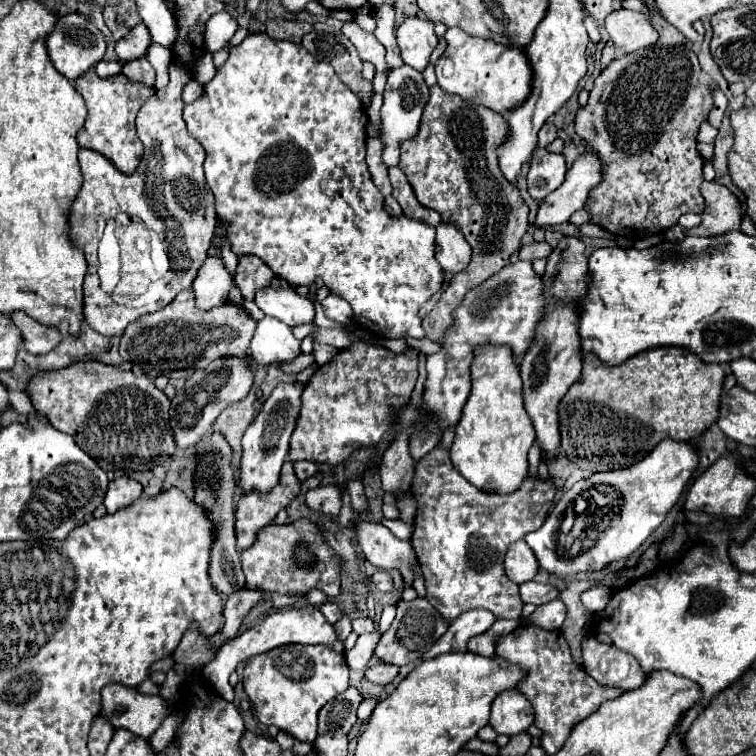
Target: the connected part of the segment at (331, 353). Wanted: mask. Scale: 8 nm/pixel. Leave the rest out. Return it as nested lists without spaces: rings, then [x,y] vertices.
[[[319,343],[313,345],[313,357],[315,357],[317,365],[325,365],[325,363],[329,363],[335,355],[337,355],[337,349],[331,347],[331,345],[319,345]]]

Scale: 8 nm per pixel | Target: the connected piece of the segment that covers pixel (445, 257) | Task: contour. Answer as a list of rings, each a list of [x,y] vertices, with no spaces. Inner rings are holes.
[[[441,221],[437,225],[437,251],[435,259],[447,273],[459,273],[467,269],[471,259],[471,245],[457,225],[451,221]]]

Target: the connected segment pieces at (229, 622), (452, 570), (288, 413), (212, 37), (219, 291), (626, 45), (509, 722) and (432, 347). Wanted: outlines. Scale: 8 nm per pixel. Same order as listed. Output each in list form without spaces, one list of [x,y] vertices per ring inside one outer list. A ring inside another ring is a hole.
[[[243,589],[243,591],[233,593],[233,597],[227,599],[227,603],[225,603],[225,611],[223,611],[225,625],[223,625],[221,631],[217,631],[215,635],[209,637],[209,643],[211,643],[213,649],[221,649],[221,645],[225,645],[231,637],[237,635],[243,617],[245,617],[245,615],[249,613],[249,609],[261,599],[261,595],[263,595],[261,591]]]
[[[435,447],[433,451],[429,451],[425,457],[421,457],[415,463],[411,491],[419,503],[419,511],[417,511],[415,525],[413,525],[411,545],[417,553],[417,559],[419,559],[419,565],[423,571],[423,579],[425,579],[425,587],[427,587],[427,601],[447,621],[453,621],[455,617],[459,617],[461,613],[465,613],[469,609],[487,609],[497,619],[519,619],[521,609],[523,609],[519,585],[513,583],[505,575],[503,559],[505,559],[507,547],[511,543],[537,531],[545,523],[545,517],[547,517],[553,497],[557,493],[555,479],[553,477],[541,479],[539,475],[527,473],[521,487],[513,493],[507,493],[507,495],[485,493],[485,491],[469,485],[469,481],[465,481],[465,477],[461,477],[461,473],[457,473],[457,469],[451,463],[449,449]]]
[[[281,383],[275,387],[271,397],[265,401],[261,413],[255,417],[253,425],[249,425],[245,437],[243,437],[243,457],[237,477],[237,495],[249,495],[249,493],[269,493],[279,483],[281,477],[281,465],[289,451],[289,437],[295,429],[295,419],[301,407],[301,393],[303,385],[299,383]]]
[[[221,11],[221,13],[215,13],[207,25],[205,25],[205,35],[203,35],[203,43],[205,43],[205,49],[207,51],[219,51],[221,47],[227,45],[227,41],[231,39],[231,35],[235,33],[235,17],[227,11]]]
[[[207,257],[207,261],[197,273],[197,279],[193,281],[197,307],[209,311],[211,307],[225,303],[233,287],[235,287],[235,279],[225,269],[221,257]]]
[[[617,9],[609,13],[605,19],[605,31],[621,53],[633,53],[657,41],[657,31],[651,27],[649,17],[641,11]]]
[[[517,689],[503,691],[491,705],[489,725],[499,735],[513,737],[517,733],[523,733],[533,725],[533,707]]]
[[[406,337],[405,341],[409,346],[425,353],[426,355],[436,353],[442,349],[442,346],[438,342],[433,342],[426,337],[423,339],[413,339],[411,337]]]

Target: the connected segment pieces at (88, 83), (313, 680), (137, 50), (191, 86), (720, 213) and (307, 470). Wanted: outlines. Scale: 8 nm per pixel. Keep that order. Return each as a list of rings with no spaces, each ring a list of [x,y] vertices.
[[[89,69],[81,77],[77,77],[75,89],[85,99],[85,105],[89,111],[85,125],[77,133],[77,143],[81,147],[99,151],[119,171],[131,175],[143,157],[143,143],[139,141],[137,131],[135,131],[135,117],[137,117],[137,111],[145,105],[145,101],[153,95],[155,89],[147,87],[143,83],[135,83],[135,81],[123,77],[121,73],[103,79],[95,73],[95,69]]]
[[[285,645],[269,653],[251,657],[243,671],[243,687],[265,725],[275,725],[299,741],[313,743],[317,737],[317,713],[349,685],[349,667],[325,645]]]
[[[139,23],[139,25],[135,25],[135,27],[127,33],[127,37],[123,37],[121,41],[117,41],[115,53],[117,53],[119,61],[127,63],[127,61],[131,61],[131,59],[135,59],[135,57],[141,57],[141,55],[147,51],[149,43],[151,43],[149,29]]]
[[[189,81],[187,85],[185,85],[185,89],[183,89],[183,101],[185,103],[193,103],[193,101],[197,101],[199,97],[201,97],[201,93],[203,93],[203,87],[197,83],[197,81]]]
[[[703,181],[701,193],[705,197],[701,225],[695,229],[681,229],[679,225],[675,225],[673,229],[669,229],[669,233],[663,233],[665,241],[679,243],[685,237],[717,237],[731,231],[739,231],[741,209],[737,197],[717,181]]]
[[[295,461],[293,467],[295,467],[297,477],[301,477],[301,481],[305,481],[309,477],[315,477],[317,471],[319,471],[319,465],[317,463],[311,463],[311,461]]]

